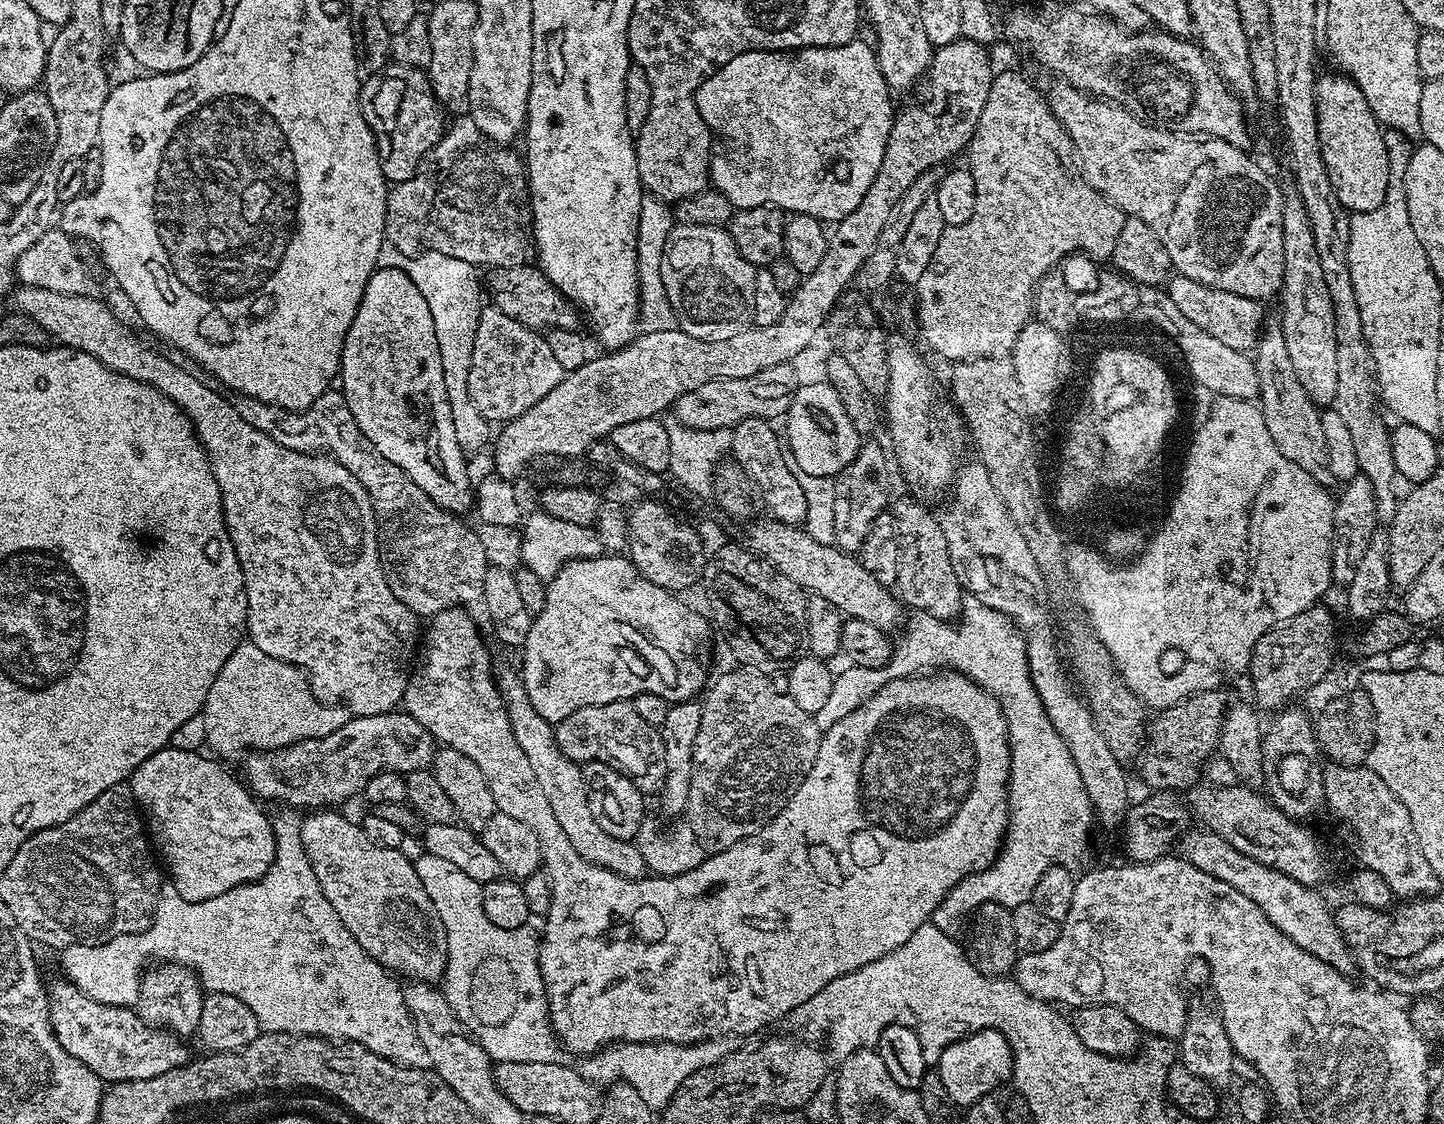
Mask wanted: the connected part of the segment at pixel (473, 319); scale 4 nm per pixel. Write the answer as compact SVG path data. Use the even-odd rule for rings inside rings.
M386 244L382 251L379 252L378 266L382 268L400 268L404 270L409 277L415 282L415 286L422 290L422 296L430 307L433 315L434 332L438 337L437 359L442 362L442 376L444 393L447 396L447 402L450 403L450 416L454 423L454 434L457 435L459 448L465 452L465 455L480 451L484 446L489 445L492 438L491 423L484 419L482 414L478 413L478 408L474 405L474 400L470 398L469 376L470 363L473 357L474 334L477 333L477 324L480 321L480 292L482 296L482 286L478 284L476 276L477 269L475 265L458 258L452 258L446 254L439 254L438 251L421 251L415 257L402 254L397 248Z

